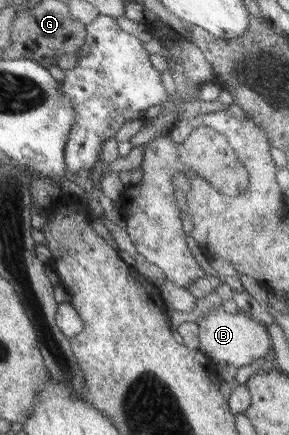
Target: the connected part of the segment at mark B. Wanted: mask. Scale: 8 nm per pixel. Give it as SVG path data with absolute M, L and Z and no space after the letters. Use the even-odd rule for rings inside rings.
M222 308L209 313L207 317L203 317L201 322L197 322L199 332L198 356L203 360L208 359L211 363L233 364L236 368L247 366L253 360L258 360L261 355L265 355L271 351L271 341L269 336L265 336L261 328L257 328L255 324L249 324L249 318L238 312L236 315L225 312Z

